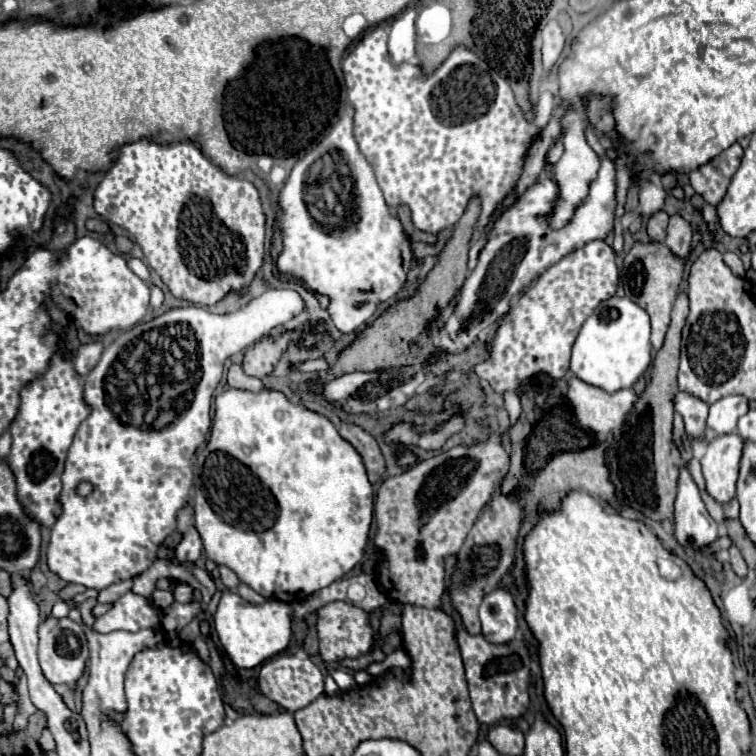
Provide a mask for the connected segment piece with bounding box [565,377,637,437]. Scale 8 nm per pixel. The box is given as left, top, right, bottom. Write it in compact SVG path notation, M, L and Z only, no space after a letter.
M577 377L567 381L565 401L575 411L579 427L603 437L615 429L621 428L625 413L635 403L633 389L623 389L615 393L607 393L599 387L587 385Z

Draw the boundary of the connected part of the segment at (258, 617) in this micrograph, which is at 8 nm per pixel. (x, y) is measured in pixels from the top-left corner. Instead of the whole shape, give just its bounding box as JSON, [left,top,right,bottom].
[213,591,291,669]

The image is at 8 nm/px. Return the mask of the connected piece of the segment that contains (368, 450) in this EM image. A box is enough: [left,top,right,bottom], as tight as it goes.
[341,423,385,483]

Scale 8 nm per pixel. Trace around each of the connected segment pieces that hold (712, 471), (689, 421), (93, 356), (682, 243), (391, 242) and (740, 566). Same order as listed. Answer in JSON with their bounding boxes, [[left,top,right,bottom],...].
[[701,433,743,503],[673,391,709,439],[75,341,103,377],[665,215,693,259],[277,107,413,335],[729,545,749,577]]

